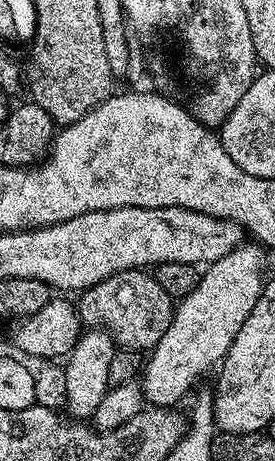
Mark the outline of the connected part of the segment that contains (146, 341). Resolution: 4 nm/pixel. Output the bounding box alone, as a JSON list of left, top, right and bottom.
[77,268,173,351]

